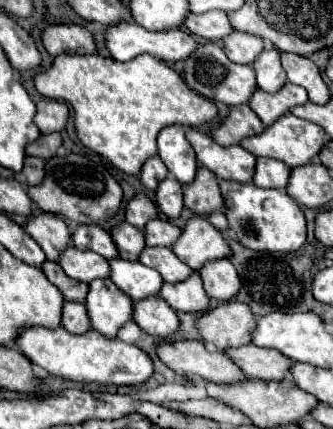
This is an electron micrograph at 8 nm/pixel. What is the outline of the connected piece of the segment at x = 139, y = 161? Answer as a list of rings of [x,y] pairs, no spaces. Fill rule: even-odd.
[[[63,53],[53,59],[49,69],[35,75],[33,83],[35,83],[35,89],[43,97],[61,99],[67,105],[71,105],[79,141],[129,175],[137,175],[145,159],[157,155],[155,137],[163,127],[167,125],[201,127],[203,123],[211,123],[217,117],[217,107],[209,99],[189,89],[175,69],[171,69],[169,65],[165,65],[163,61],[151,55],[137,55],[135,59],[121,63],[111,57],[101,57],[99,53],[91,53],[91,55],[65,55]]]

